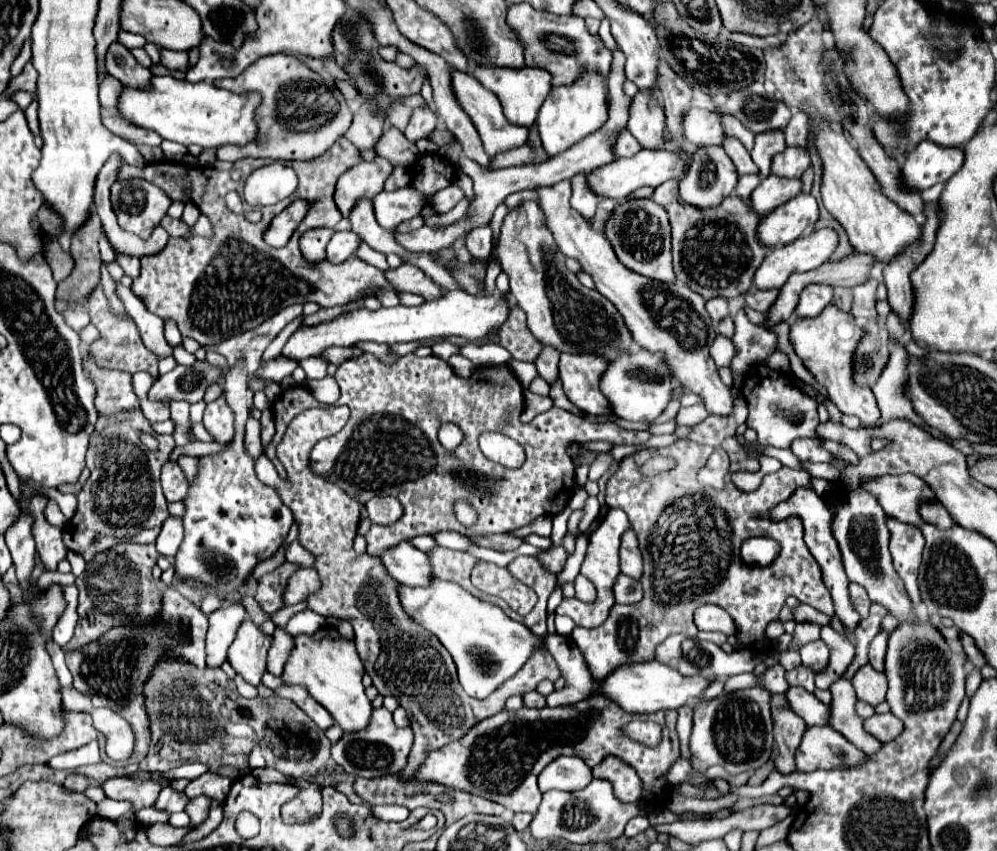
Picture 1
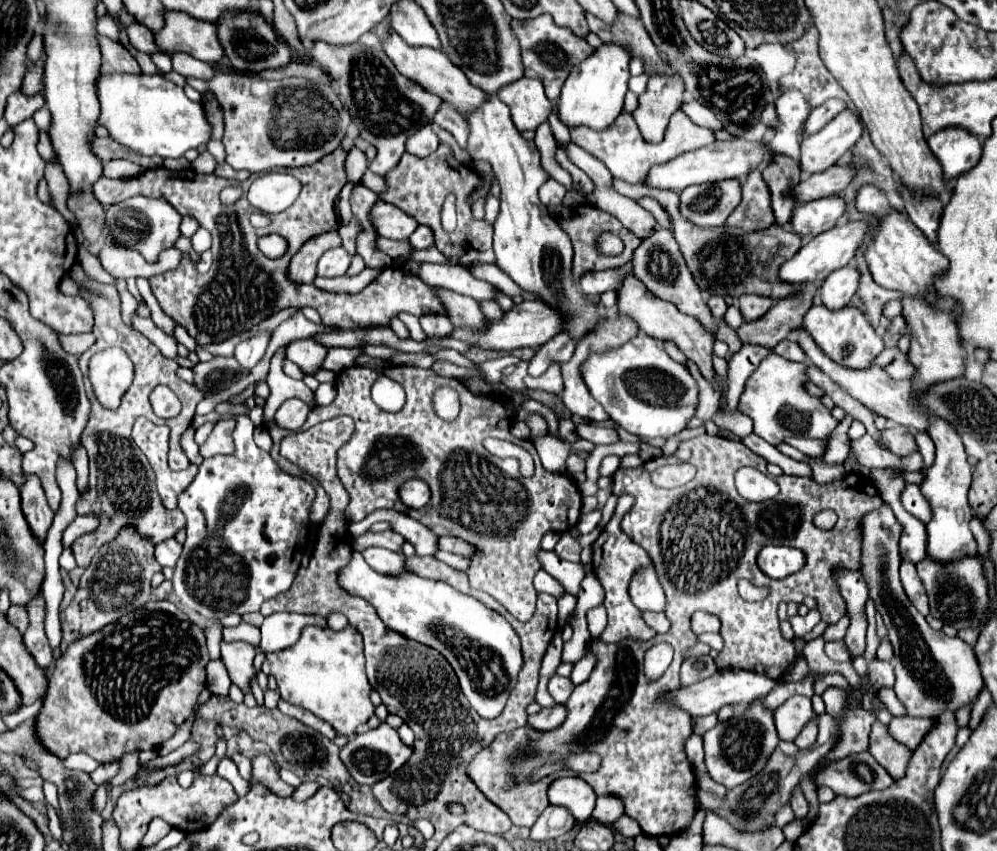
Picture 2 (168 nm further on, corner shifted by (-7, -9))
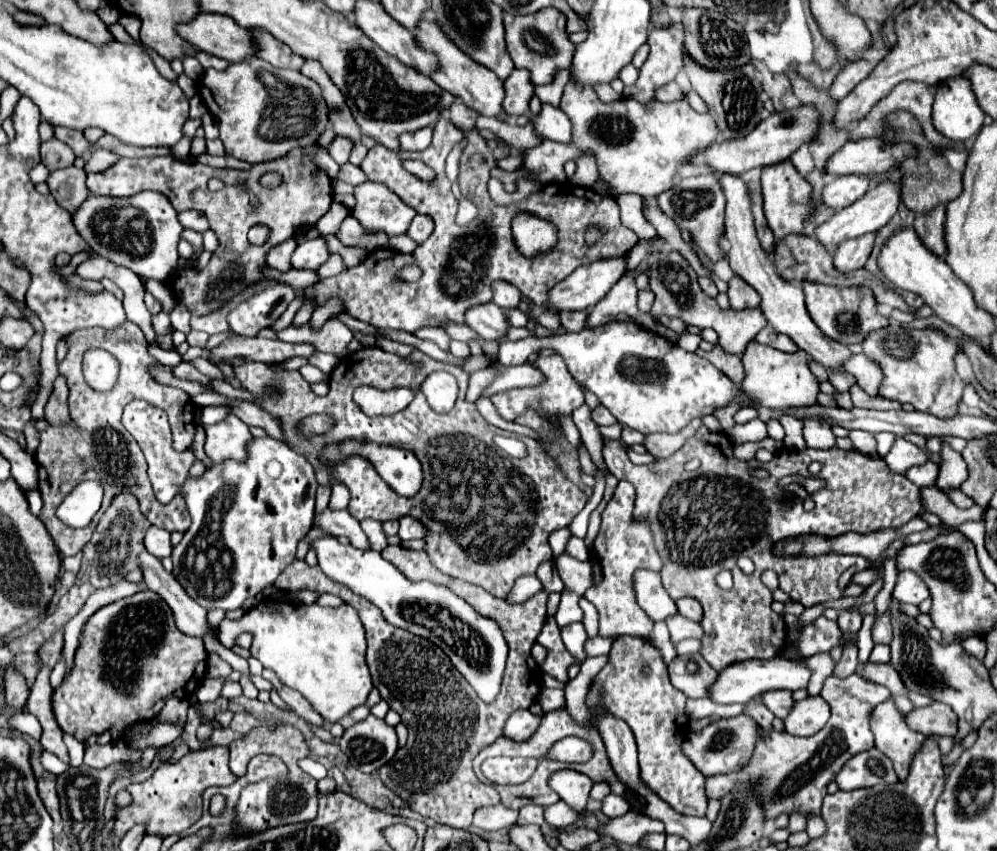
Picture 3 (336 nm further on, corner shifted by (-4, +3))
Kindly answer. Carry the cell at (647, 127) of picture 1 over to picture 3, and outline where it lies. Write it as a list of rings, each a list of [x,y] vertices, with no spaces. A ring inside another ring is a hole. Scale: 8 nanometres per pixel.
[[[674,24],[670,28],[656,26],[648,36],[650,56],[640,68],[640,76],[634,86],[624,88],[624,96],[644,102],[646,106],[656,100],[654,94],[664,84],[672,82],[678,72],[682,72],[682,46],[684,46],[684,30],[682,24]]]

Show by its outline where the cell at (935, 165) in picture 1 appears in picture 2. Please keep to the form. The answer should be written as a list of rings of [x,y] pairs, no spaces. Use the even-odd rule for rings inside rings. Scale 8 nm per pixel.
[[[949,126],[935,132],[929,140],[931,152],[939,158],[945,180],[965,174],[981,158],[981,140],[961,126]]]

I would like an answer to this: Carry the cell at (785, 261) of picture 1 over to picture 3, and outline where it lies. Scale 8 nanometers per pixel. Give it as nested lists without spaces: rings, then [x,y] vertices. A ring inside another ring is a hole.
[[[896,176],[890,180],[890,182],[882,182],[880,186],[868,190],[858,202],[838,210],[828,222],[816,226],[816,240],[822,244],[822,246],[840,246],[842,242],[850,240],[850,238],[858,238],[862,234],[870,234],[870,232],[876,232],[878,228],[882,228],[898,210],[898,204],[900,204],[900,188],[896,184]]]

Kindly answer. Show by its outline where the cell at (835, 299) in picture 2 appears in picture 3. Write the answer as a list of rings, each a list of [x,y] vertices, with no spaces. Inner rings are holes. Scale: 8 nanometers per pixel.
[[[866,234],[866,236],[844,242],[834,254],[834,268],[840,274],[848,274],[848,272],[864,268],[872,252],[872,244],[874,244],[874,234]]]

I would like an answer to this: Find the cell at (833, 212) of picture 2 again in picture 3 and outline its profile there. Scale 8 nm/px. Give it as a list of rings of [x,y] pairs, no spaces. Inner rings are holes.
[[[838,176],[832,178],[822,190],[822,204],[834,210],[850,206],[858,198],[868,192],[868,178],[866,176]]]

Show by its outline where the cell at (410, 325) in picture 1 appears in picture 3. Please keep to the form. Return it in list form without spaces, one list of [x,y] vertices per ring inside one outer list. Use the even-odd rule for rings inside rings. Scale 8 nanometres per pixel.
[[[624,254],[612,260],[598,260],[580,266],[550,290],[544,308],[556,314],[566,310],[590,310],[608,294],[608,290],[622,278],[624,272]]]

